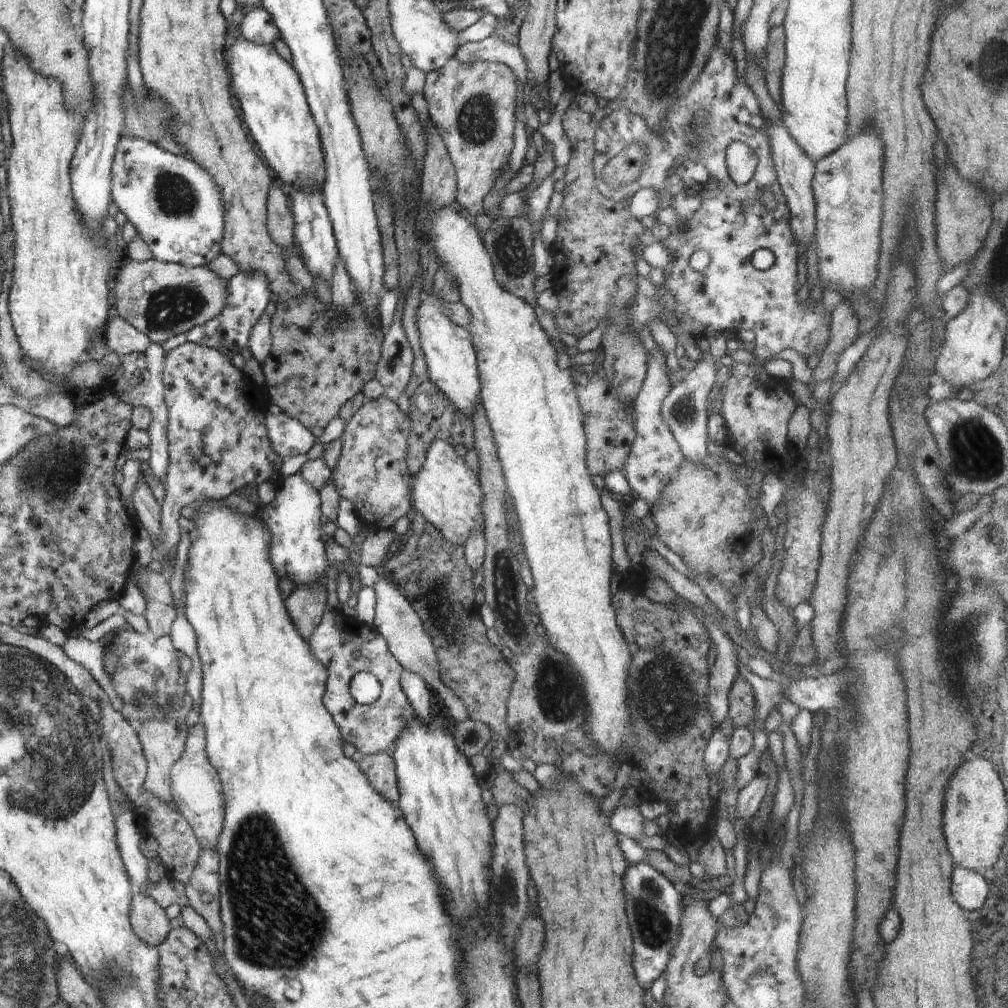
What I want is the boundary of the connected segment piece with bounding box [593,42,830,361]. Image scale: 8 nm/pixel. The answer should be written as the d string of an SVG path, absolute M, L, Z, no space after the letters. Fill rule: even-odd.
M716 42L707 56L707 61L697 81L692 83L683 97L673 104L659 131L649 129L640 115L635 115L624 107L606 115L599 122L595 132L593 171L596 177L600 177L603 166L613 156L636 141L640 141L647 148L649 156L649 162L642 174L633 183L619 189L610 188L602 178L598 178L595 185L606 198L615 201L626 201L631 194L640 189L654 189L659 199L663 199L663 193L665 193L656 216L658 216L657 222L668 226L670 230L670 234L660 242L663 242L667 250L671 251L671 267L663 285L656 286L656 298L649 298L637 292L629 306L633 330L647 354L652 355L659 350L658 343L654 341L648 329L648 322L653 318L660 318L663 311L672 312L680 328L695 341L698 340L698 336L705 337L708 329L721 334L724 334L726 330L736 333L740 330L752 330L756 342L756 349L752 354L756 360L760 361L772 359L772 356L777 356L786 348L796 350L804 358L816 354L816 349L823 348L824 350L828 344L830 317L822 312L822 302L817 304L809 299L806 304L801 304L796 297L799 250L790 228L788 203L781 191L773 165L765 118L745 78L736 74L734 55L730 51L725 51ZM734 141L740 141L749 146L758 159L752 180L743 185L737 185L732 181L727 171L726 149ZM767 188L776 193L776 208L774 209L768 209L762 203L762 192ZM758 248L768 248L775 256L774 264L767 270L756 269L750 263L752 254ZM696 250L706 250L710 254L710 263L700 273L692 269L690 265L690 257Z

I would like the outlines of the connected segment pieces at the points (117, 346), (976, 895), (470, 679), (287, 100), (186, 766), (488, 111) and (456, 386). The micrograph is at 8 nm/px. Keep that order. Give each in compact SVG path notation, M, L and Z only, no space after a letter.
M115 313L107 326L105 341L107 350L115 352L118 356L144 352L151 343L147 334L138 332L131 324Z
M954 866L951 874L952 896L960 908L972 912L988 898L988 878L972 869Z
M413 512L411 514L412 522L410 525L410 529L406 536L402 538L396 538L396 542L394 542L394 546L390 549L390 554L386 561L384 562L383 566L380 569L382 576L388 578L396 587L398 587L402 594L409 600L410 604L413 606L413 609L417 612L420 620L422 621L423 627L425 628L426 634L430 637L432 644L434 645L438 662L440 665L439 668L439 677L440 680L454 692L460 700L466 705L468 708L469 718L473 721L480 721L483 722L488 728L490 728L491 733L493 734L493 738L495 741L492 741L493 744L493 753L496 757L496 760L500 760L502 755L509 750L508 748L508 738L509 738L509 726L507 725L507 702L509 696L511 695L511 684L515 679L515 670L509 665L508 661L503 657L501 650L496 648L488 638L486 637L487 628L484 626L482 622L482 618L480 617L479 613L479 606L474 601L475 591L474 587L472 586L471 579L473 578L473 572L470 570L469 566L467 565L465 559L465 552L463 551L463 546L458 547L457 545L453 545L451 542L448 542L444 537L443 534L434 526L431 525L428 520L426 520L420 513Z
M242 37L226 53L232 90L258 150L277 174L283 187L322 191L326 176L325 154L319 130L310 114L298 73L270 45L257 45Z
M199 720L189 729L183 755L171 768L171 795L173 806L184 815L201 846L217 852L226 802L218 771L208 760L205 751L206 741L205 726Z
M455 56L449 58L438 70L426 75L422 93L427 102L429 117L444 141L454 165L457 201L471 219L483 211L484 197L493 190L494 183L501 176L503 168L509 164L509 156L514 144L514 124L517 123L516 80L517 76L514 72L502 62L476 61L464 64Z
M433 287L429 296L422 293L421 305L417 311L418 330L420 331L420 342L429 372L429 380L440 389L446 398L467 417L472 418L477 406L481 402L481 382L477 367L477 354L474 348L471 334L468 329L453 323L447 315L443 313L443 299L440 299L434 292Z

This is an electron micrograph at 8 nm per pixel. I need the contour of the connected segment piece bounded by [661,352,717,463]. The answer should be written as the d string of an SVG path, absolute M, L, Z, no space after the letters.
M710 352L703 353L703 357L698 360L696 367L687 371L682 382L674 385L664 398L661 406L661 415L668 425L670 432L674 435L680 450L685 459L697 463L707 453L707 443L709 441L708 429L708 396L716 380L716 360Z

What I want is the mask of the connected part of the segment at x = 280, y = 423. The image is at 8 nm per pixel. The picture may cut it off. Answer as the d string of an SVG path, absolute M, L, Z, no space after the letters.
M271 401L266 411L265 425L273 449L284 460L297 454L308 453L315 444L315 437L307 427L298 419L282 412Z

